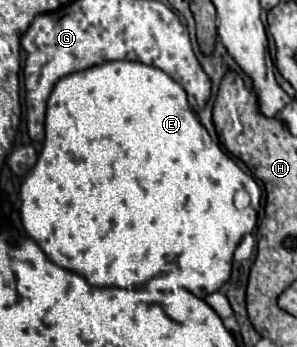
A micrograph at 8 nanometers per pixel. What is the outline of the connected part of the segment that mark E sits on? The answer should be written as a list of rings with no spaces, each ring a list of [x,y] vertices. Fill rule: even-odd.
[[[107,61],[85,71],[71,73],[57,81],[47,101],[45,115],[45,143],[41,155],[25,177],[21,185],[21,221],[27,235],[45,251],[45,255],[59,267],[73,271],[89,281],[95,287],[125,287],[125,289],[145,289],[145,291],[175,291],[177,287],[191,291],[197,297],[207,297],[217,291],[231,275],[231,261],[237,243],[243,235],[251,233],[257,225],[257,209],[261,199],[261,189],[253,177],[243,173],[229,157],[221,151],[217,143],[209,137],[207,129],[201,125],[193,109],[189,107],[185,89],[175,83],[167,73],[157,67],[139,63],[139,61]],[[243,187],[251,195],[251,205],[243,211],[237,211],[233,205],[235,191]]]

